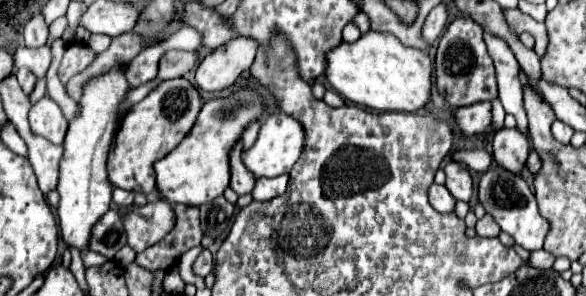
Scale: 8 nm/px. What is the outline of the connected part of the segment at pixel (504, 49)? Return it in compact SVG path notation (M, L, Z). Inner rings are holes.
M484 33L488 53L494 59L496 67L496 79L498 79L498 99L502 101L506 113L512 113L518 121L520 133L528 135L528 119L524 111L524 93L522 93L522 83L520 83L520 65L506 45L504 39L498 39L490 33Z

